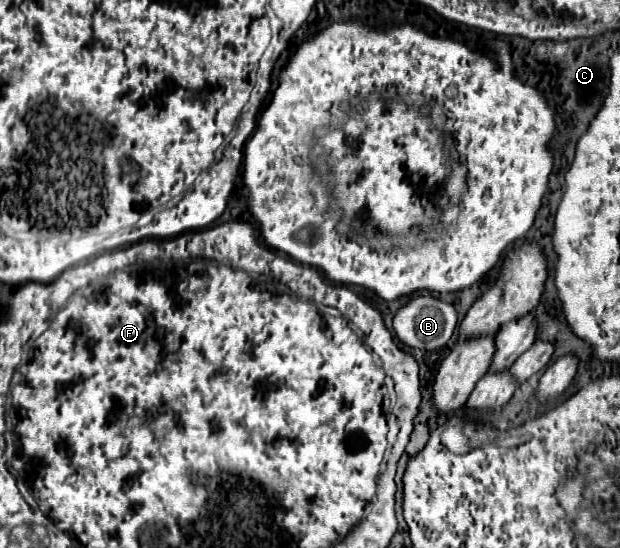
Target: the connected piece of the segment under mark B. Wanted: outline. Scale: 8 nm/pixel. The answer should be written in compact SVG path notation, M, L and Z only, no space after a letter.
M419 294L413 300L409 300L403 308L399 308L393 316L393 330L397 338L411 346L411 348L421 348L421 350L435 350L447 344L447 340L453 336L457 324L457 312L449 302L439 300L433 294Z

